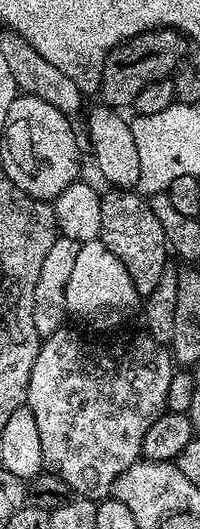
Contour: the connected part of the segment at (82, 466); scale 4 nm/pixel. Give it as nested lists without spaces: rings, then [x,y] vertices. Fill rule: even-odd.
[[[68,329],[55,330],[50,337],[41,341],[40,351],[34,360],[34,368],[30,372],[26,404],[30,408],[30,412],[34,412],[34,420],[38,423],[38,437],[42,440],[42,456],[45,467],[51,473],[62,476],[62,480],[66,480],[66,484],[70,484],[73,495],[103,500],[111,495],[114,480],[118,480],[118,476],[122,476],[122,472],[126,472],[126,468],[130,468],[135,462],[141,461],[140,449],[142,448],[142,440],[146,440],[146,431],[150,429],[150,424],[154,424],[154,420],[158,420],[160,414],[165,413],[168,405],[166,392],[170,392],[170,380],[174,373],[174,359],[169,347],[163,342],[154,340],[147,332],[139,332],[140,334],[126,339],[125,342],[95,342],[92,338],[83,338],[76,330]]]

